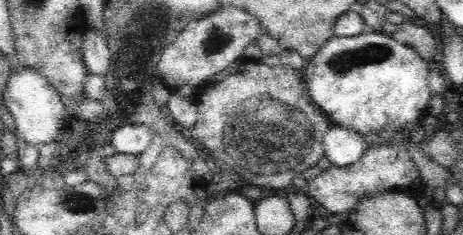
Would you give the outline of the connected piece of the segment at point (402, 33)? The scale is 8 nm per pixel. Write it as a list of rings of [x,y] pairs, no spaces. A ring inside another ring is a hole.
[[[406,21],[397,25],[396,29],[390,33],[398,42],[404,43],[410,48],[416,49],[418,54],[426,60],[432,60],[436,54],[436,42],[434,36],[430,34],[428,28],[416,22]]]

